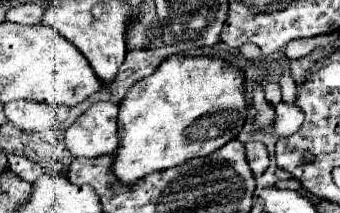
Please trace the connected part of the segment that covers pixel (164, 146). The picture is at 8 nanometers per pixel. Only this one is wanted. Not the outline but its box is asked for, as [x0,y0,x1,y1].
[113,56,247,184]

